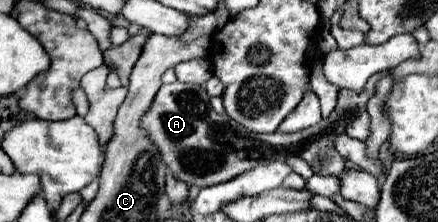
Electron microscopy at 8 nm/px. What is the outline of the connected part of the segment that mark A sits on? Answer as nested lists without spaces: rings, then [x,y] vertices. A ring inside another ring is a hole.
[[[373,76],[371,82],[361,92],[341,90],[339,102],[327,120],[321,120],[317,126],[311,126],[303,132],[295,134],[255,134],[239,126],[235,120],[227,118],[227,114],[217,114],[209,104],[209,94],[201,86],[191,86],[185,82],[173,82],[161,86],[153,104],[141,118],[141,128],[147,138],[159,150],[167,172],[187,186],[213,186],[219,182],[227,182],[239,176],[243,170],[251,170],[257,164],[269,164],[275,160],[285,160],[289,154],[299,154],[319,176],[341,174],[345,170],[345,158],[331,146],[335,134],[343,134],[345,126],[355,118],[355,114],[365,112],[367,100],[375,92],[375,82],[379,76]]]

